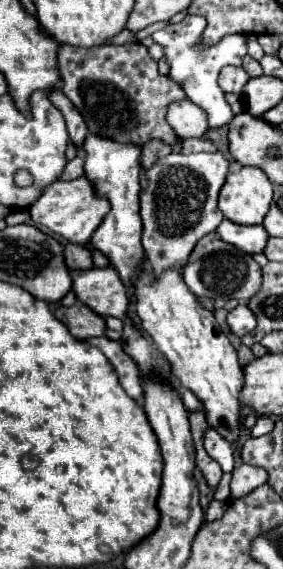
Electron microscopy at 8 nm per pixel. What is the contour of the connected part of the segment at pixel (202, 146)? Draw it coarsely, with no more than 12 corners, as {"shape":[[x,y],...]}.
{"shape":[[192,138],[182,142],[182,154],[216,152],[210,140]]}

